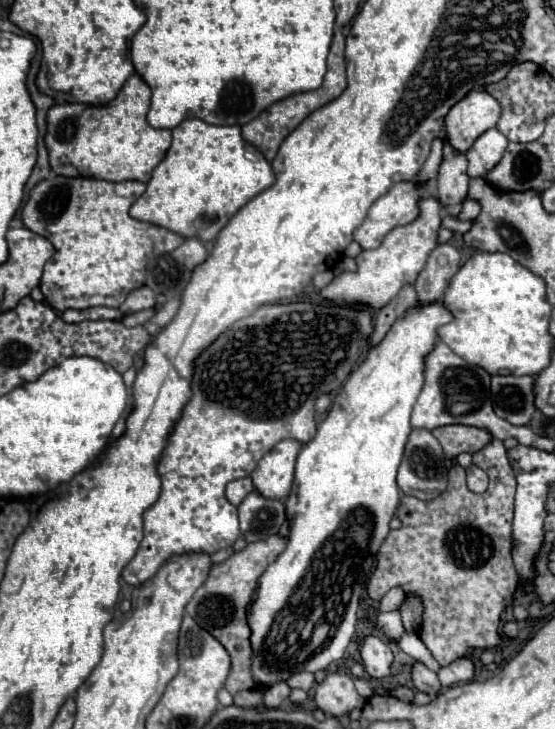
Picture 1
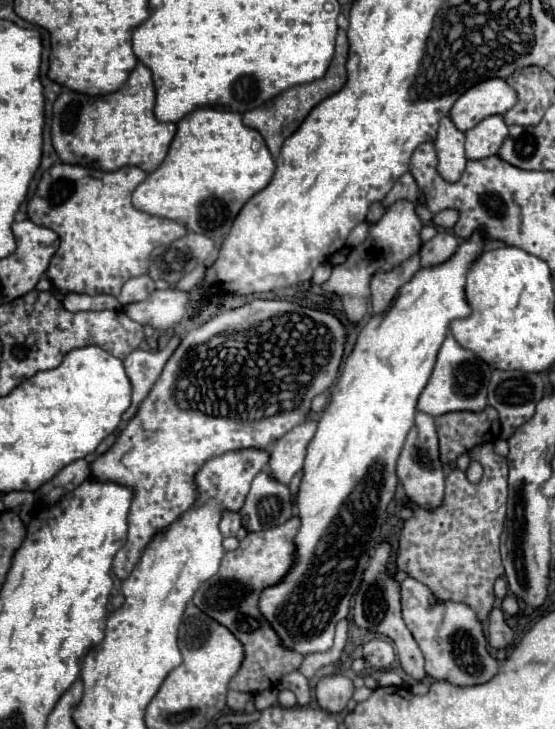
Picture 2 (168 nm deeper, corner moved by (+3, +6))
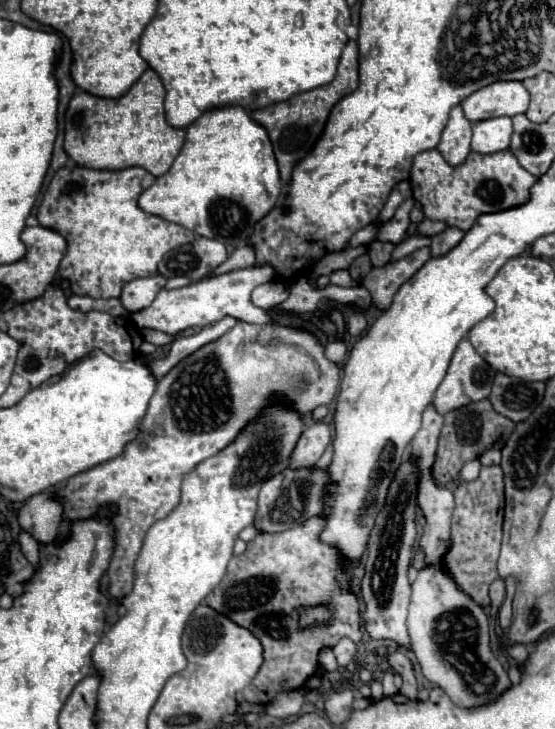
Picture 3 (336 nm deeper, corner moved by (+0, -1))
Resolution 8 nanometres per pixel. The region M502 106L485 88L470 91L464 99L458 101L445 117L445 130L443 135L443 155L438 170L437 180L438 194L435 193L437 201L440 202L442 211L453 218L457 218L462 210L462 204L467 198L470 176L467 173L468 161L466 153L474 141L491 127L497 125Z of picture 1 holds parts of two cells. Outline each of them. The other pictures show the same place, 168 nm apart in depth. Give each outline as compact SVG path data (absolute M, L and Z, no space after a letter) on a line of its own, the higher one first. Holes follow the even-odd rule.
M485 88L470 91L445 117L443 137L461 153L467 153L474 141L497 125L502 106Z
M443 137L443 155L435 181L435 185L438 184L438 194L435 193L435 196L442 211L453 218L457 218L467 198L471 178L467 167L466 154L454 149L448 139Z

